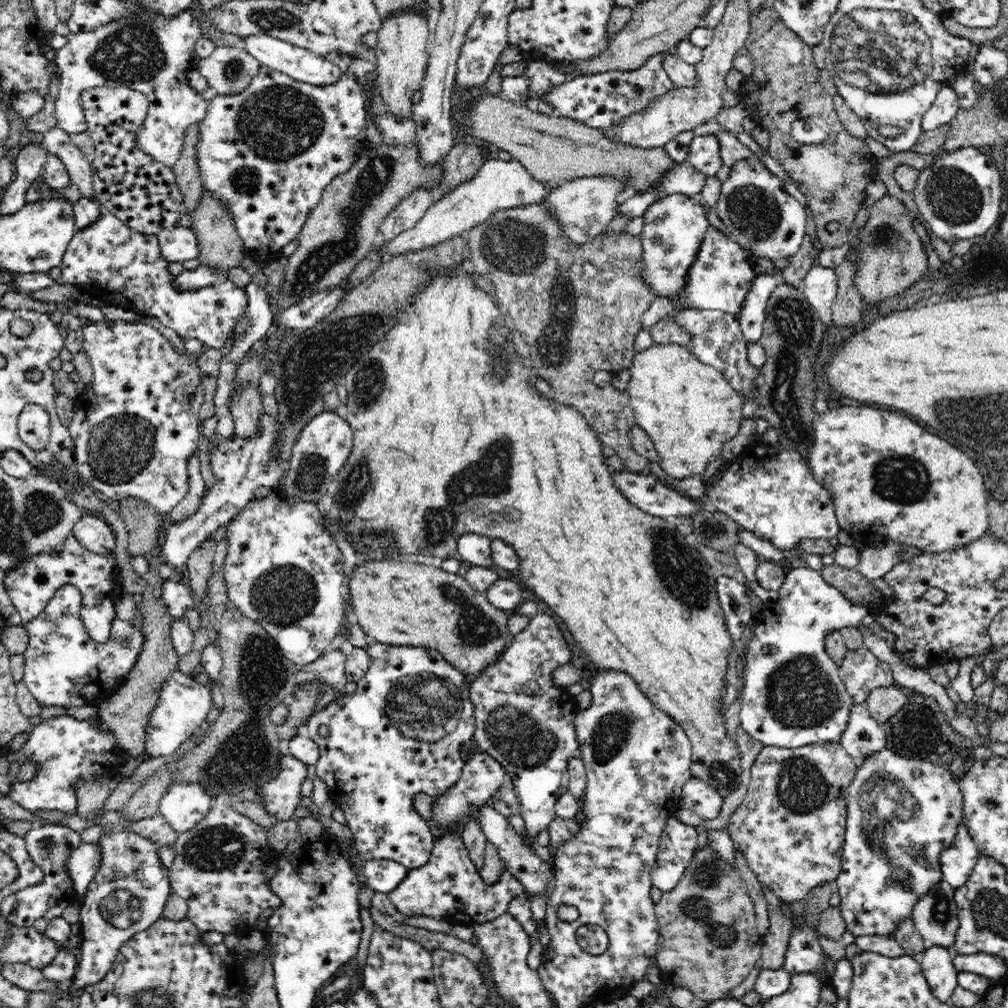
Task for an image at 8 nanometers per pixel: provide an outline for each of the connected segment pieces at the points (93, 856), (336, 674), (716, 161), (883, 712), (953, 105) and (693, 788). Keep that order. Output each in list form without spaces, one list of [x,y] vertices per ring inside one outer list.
[[[82,843],[68,856],[66,867],[77,899],[81,899],[87,893],[94,874],[100,868],[100,862],[102,862],[102,851],[98,843]]]
[[[340,649],[326,652],[318,660],[305,664],[300,669],[301,677],[315,677],[330,686],[335,692],[341,692],[346,686],[346,654]]]
[[[714,134],[695,135],[690,146],[688,146],[688,158],[685,162],[707,177],[716,176],[719,168],[723,165],[718,137]]]
[[[894,686],[880,687],[872,690],[866,699],[868,710],[880,724],[884,724],[893,714],[896,714],[908,700],[906,694],[903,694]]]
[[[944,85],[938,91],[932,106],[924,113],[921,120],[922,130],[931,131],[939,126],[948,125],[960,108],[956,91],[950,85]]]
[[[692,777],[681,790],[681,805],[694,810],[702,820],[718,818],[724,797],[707,782]]]

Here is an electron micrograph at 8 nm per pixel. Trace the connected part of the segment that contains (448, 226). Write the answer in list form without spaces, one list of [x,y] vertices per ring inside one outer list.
[[[500,159],[487,160],[474,176],[451,191],[442,192],[434,199],[434,204],[428,208],[424,217],[420,218],[410,230],[405,230],[387,241],[381,250],[385,259],[396,255],[406,254],[412,250],[424,250],[428,246],[434,246],[438,242],[444,242],[452,236],[457,236],[470,230],[492,217],[494,212],[526,205],[533,205],[543,201],[546,194],[550,194],[554,188],[534,179],[528,169],[516,159],[502,161]]]

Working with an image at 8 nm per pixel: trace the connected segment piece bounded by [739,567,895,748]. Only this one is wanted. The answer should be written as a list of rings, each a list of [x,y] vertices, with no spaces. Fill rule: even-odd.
[[[799,567],[792,570],[788,570],[786,573],[785,581],[782,583],[782,586],[777,590],[778,599],[773,602],[767,602],[763,607],[763,614],[756,620],[756,626],[753,632],[753,637],[747,645],[745,651],[745,669],[743,670],[744,677],[744,688],[742,694],[742,705],[739,714],[741,720],[741,726],[744,729],[744,732],[748,736],[752,736],[754,740],[761,742],[764,747],[766,746],[777,746],[780,748],[798,748],[799,746],[806,745],[815,745],[818,743],[832,744],[838,743],[841,739],[844,730],[847,729],[848,721],[850,720],[851,708],[854,704],[854,701],[850,697],[850,694],[847,692],[844,681],[840,678],[838,674],[837,664],[831,660],[826,652],[825,640],[828,634],[834,632],[834,630],[843,629],[844,627],[854,627],[858,625],[866,625],[868,629],[872,629],[874,633],[880,635],[884,641],[888,644],[892,644],[895,639],[895,634],[892,632],[886,632],[877,625],[873,615],[872,604],[855,604],[851,600],[845,597],[845,594],[842,594],[836,587],[830,586],[819,574],[818,571],[811,569],[810,567]]]

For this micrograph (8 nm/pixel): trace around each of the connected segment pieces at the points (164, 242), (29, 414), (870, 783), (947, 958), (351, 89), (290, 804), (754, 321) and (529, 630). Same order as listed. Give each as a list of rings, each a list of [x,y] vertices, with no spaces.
[[[178,224],[174,228],[160,230],[156,236],[160,253],[169,263],[194,260],[200,254],[198,239],[191,227],[182,227]]]
[[[27,405],[19,415],[19,436],[32,451],[42,451],[49,444],[50,419],[42,406]]]
[[[887,746],[886,748],[871,753],[867,756],[862,765],[857,768],[856,774],[850,781],[850,784],[845,788],[843,800],[846,803],[846,828],[845,841],[843,844],[842,864],[840,872],[835,878],[837,891],[840,894],[840,905],[842,917],[844,918],[847,930],[854,935],[860,936],[893,936],[894,930],[898,928],[898,924],[904,918],[912,918],[912,910],[918,904],[921,898],[928,894],[928,890],[932,890],[934,884],[943,880],[941,871],[939,854],[943,848],[949,847],[956,836],[958,825],[963,820],[963,794],[959,787],[958,778],[945,769],[942,765],[918,759],[907,759],[898,754],[894,754]]]
[[[932,945],[924,952],[920,962],[923,975],[938,1001],[950,1002],[957,982],[958,972],[953,964],[955,953],[943,946]]]
[[[261,66],[258,75],[251,81],[246,90],[240,94],[215,94],[212,93],[207,100],[207,111],[205,117],[198,123],[200,136],[196,144],[196,158],[200,165],[200,184],[203,191],[214,193],[218,201],[226,203],[233,215],[232,222],[240,239],[244,243],[245,250],[258,262],[270,263],[281,256],[281,250],[290,244],[298,233],[302,230],[309,213],[319,204],[323,190],[333,178],[338,174],[344,174],[350,170],[350,166],[362,156],[362,152],[368,149],[368,139],[366,139],[366,110],[364,108],[364,96],[359,87],[359,82],[354,75],[346,75],[334,84],[314,85],[307,82],[300,82],[292,79],[286,74]]]
[[[291,754],[280,756],[280,774],[270,782],[264,782],[256,788],[265,799],[265,809],[273,813],[278,820],[290,820],[300,802],[301,786],[306,778],[312,776],[309,765],[294,758]]]
[[[774,269],[767,274],[758,274],[746,293],[742,308],[738,314],[741,331],[747,341],[760,340],[766,320],[766,303],[772,291],[784,283],[782,269]]]
[[[538,612],[531,617],[524,630],[512,638],[503,650],[498,661],[488,665],[481,673],[471,677],[469,684],[469,697],[474,707],[475,727],[474,736],[481,752],[492,756],[502,763],[504,770],[513,780],[513,785],[520,801],[519,814],[525,822],[527,835],[522,841],[534,850],[532,842],[527,839],[535,838],[542,830],[547,830],[548,824],[557,817],[555,806],[564,791],[569,790],[568,761],[569,758],[581,758],[580,745],[576,740],[574,726],[575,714],[581,709],[574,699],[569,698],[566,690],[555,686],[551,679],[551,672],[556,668],[570,663],[572,652],[568,642],[564,639],[558,624],[550,615]]]

